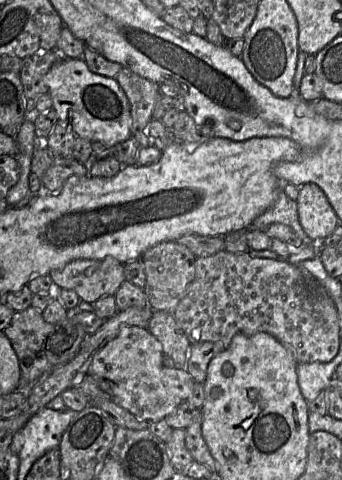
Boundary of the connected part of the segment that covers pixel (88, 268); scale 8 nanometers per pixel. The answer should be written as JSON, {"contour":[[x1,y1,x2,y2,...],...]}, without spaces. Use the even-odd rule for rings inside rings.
{"contour":[[111,257,73,260,63,268,52,271,49,276,56,287,73,290,88,303,114,296,126,280,124,265]]}

